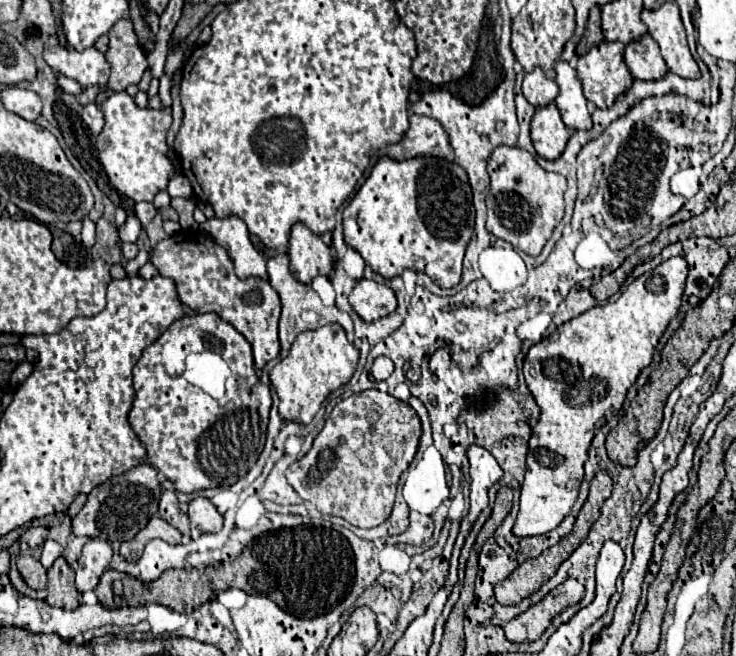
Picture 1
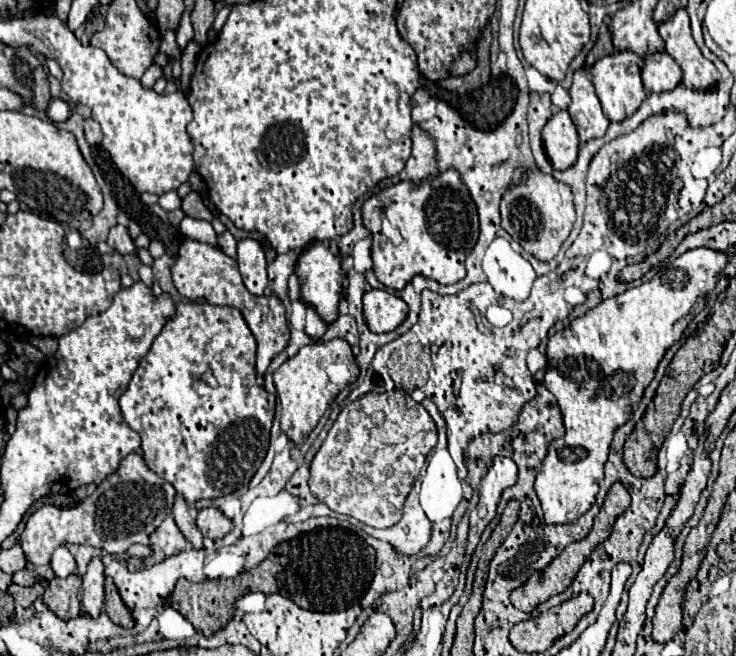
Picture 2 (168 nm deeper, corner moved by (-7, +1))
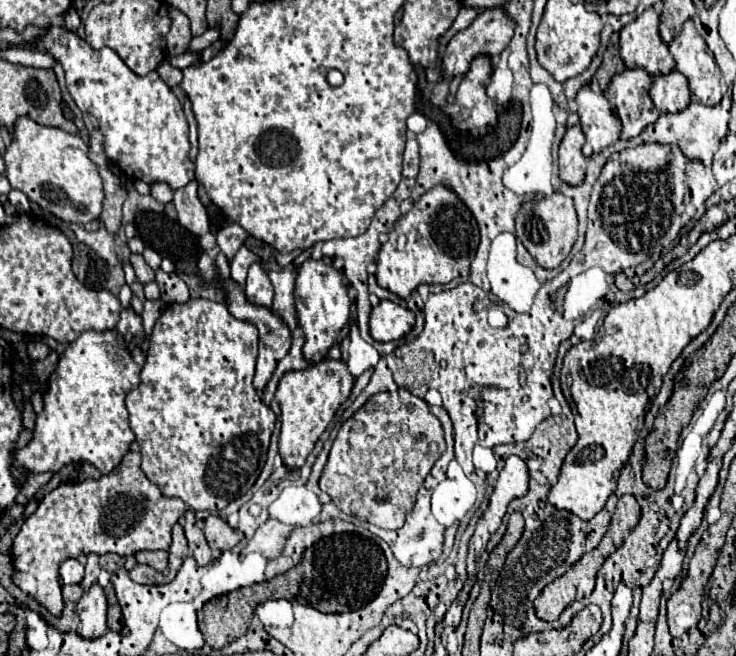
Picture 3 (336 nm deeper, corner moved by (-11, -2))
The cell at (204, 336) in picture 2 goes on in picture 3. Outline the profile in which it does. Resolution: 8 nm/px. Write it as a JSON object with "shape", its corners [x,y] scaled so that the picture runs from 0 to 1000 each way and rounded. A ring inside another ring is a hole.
{"shape":[[[257,457],[251,463],[230,463],[221,470],[216,488],[211,491],[208,509],[205,509],[205,521],[202,521],[202,537],[200,537],[200,549],[197,558],[192,564],[192,585],[178,595],[170,607],[173,625],[175,625],[175,649],[186,665],[186,674],[192,680],[192,716],[197,720],[197,726],[211,735],[219,750],[224,756],[240,756],[246,759],[254,774],[260,777],[287,777],[295,780],[300,774],[306,774],[314,762],[330,756],[349,732],[349,726],[355,723],[360,701],[363,701],[363,683],[365,683],[365,668],[371,662],[374,652],[374,628],[357,616],[357,610],[352,607],[346,588],[344,588],[344,573],[346,573],[346,549],[349,549],[349,500],[344,491],[336,488],[325,488],[319,482],[311,479],[311,473],[306,470],[306,463],[300,460],[287,460],[287,457]]]}

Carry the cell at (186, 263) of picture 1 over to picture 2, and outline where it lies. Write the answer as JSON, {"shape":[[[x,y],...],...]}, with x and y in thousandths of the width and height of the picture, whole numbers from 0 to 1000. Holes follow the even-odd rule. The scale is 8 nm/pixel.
{"shape":[[[251,364],[246,370],[243,389],[240,389],[240,398],[238,398],[232,416],[235,416],[238,438],[249,453],[254,453],[260,459],[279,456],[287,465],[308,465],[308,468],[319,468],[330,477],[341,508],[349,517],[349,572],[357,575],[357,569],[365,559],[365,553],[371,550],[371,544],[379,541],[393,523],[393,498],[390,498],[385,462],[374,450],[357,450],[357,453],[341,450],[336,444],[336,438],[330,434],[319,395],[308,392],[295,377],[287,377],[281,370],[270,370],[262,364]]]}

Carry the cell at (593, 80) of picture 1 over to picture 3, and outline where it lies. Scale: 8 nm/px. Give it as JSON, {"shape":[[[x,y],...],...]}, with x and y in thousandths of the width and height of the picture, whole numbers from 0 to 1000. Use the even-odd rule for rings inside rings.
{"shape":[[[852,104],[836,113],[825,131],[825,152],[846,186],[844,210],[865,207],[874,192],[895,180],[895,168],[882,149],[885,116],[874,104]]]}

